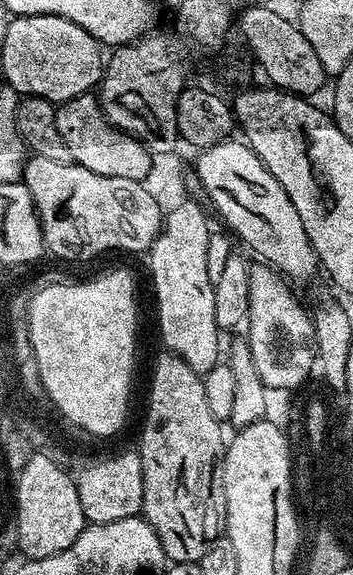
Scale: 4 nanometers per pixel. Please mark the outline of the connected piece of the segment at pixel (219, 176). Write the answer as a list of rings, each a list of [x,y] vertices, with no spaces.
[[[223,140],[199,153],[202,155],[198,158],[196,175],[201,193],[210,197],[219,216],[230,225],[229,233],[237,241],[239,238],[252,253],[259,254],[265,265],[274,267],[290,280],[310,278],[319,273],[318,256],[288,193],[245,141],[234,141]]]

